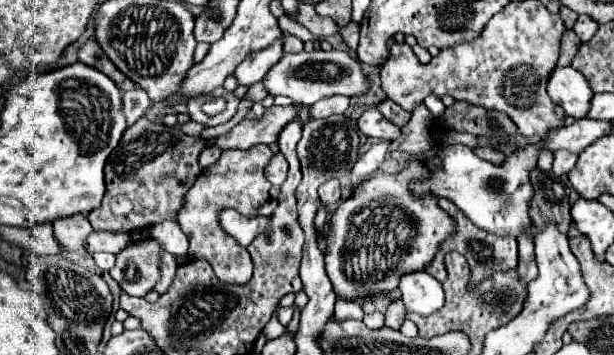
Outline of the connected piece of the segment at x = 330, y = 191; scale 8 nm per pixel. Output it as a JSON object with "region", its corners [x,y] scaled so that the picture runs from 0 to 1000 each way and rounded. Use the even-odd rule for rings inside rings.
{"region":[[[537,507],[537,513],[524,518],[521,535],[518,535],[518,546],[521,546],[524,575],[531,575],[531,580],[550,569],[554,563],[554,518],[550,518],[550,507]]]}

